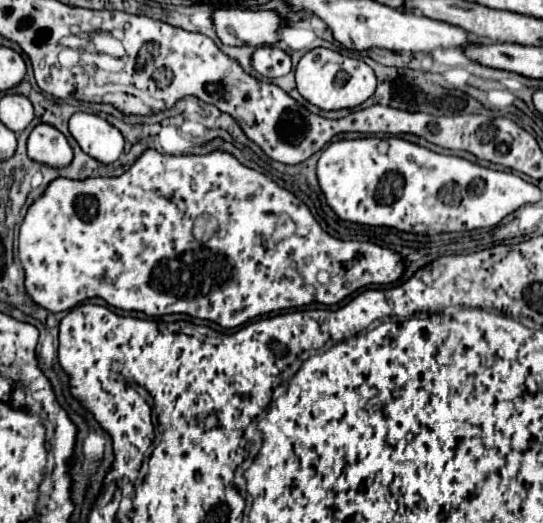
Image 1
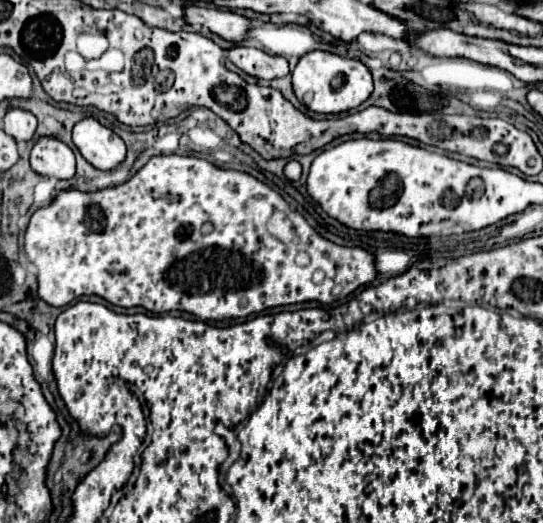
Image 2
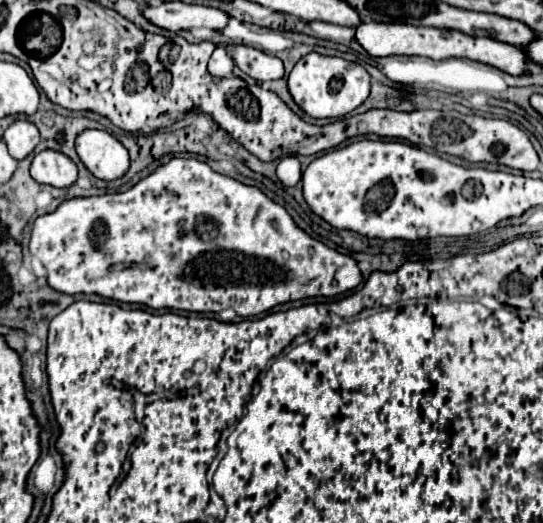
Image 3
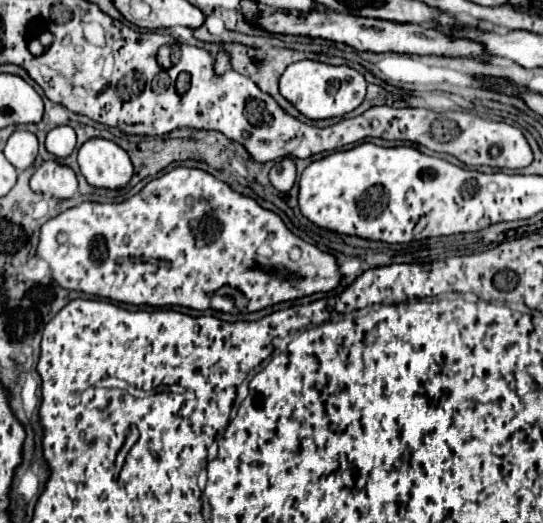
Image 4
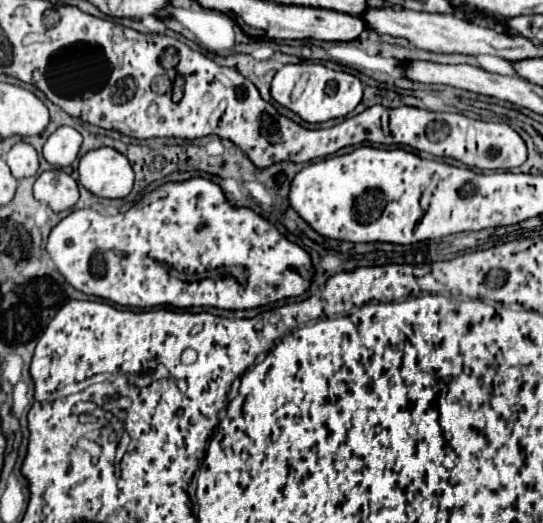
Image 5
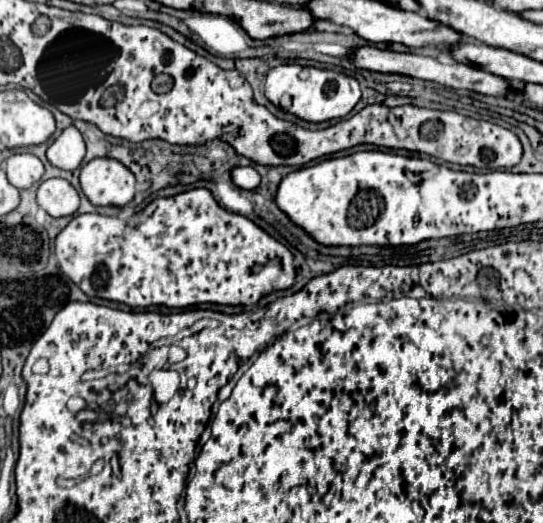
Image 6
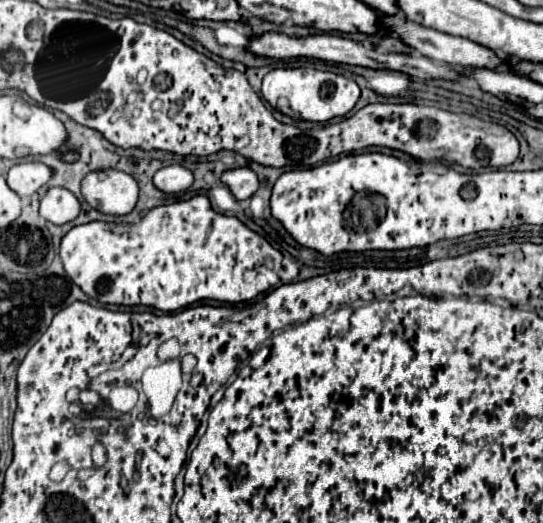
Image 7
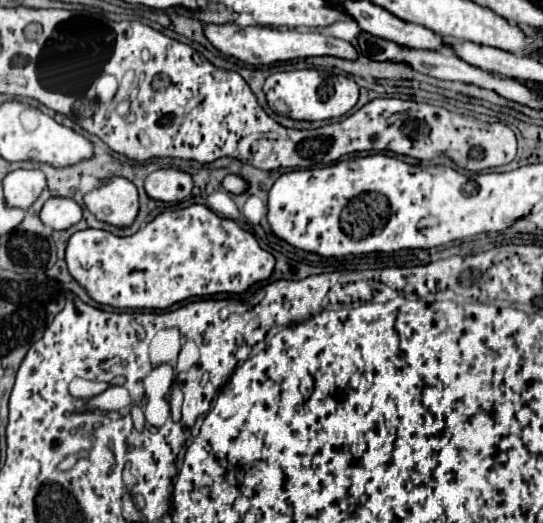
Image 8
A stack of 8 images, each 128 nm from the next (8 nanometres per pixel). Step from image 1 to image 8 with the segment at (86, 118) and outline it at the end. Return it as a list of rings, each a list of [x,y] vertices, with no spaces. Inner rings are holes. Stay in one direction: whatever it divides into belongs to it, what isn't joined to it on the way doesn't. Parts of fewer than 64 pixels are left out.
[[[114,176],[84,194],[84,204],[98,220],[130,226],[138,214],[138,190],[128,178]]]

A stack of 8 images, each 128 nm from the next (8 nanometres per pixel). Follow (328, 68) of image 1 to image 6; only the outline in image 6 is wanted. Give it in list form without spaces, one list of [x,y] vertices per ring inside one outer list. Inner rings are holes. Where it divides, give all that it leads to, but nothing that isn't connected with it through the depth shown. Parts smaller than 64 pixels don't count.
[[[282,64],[272,68],[272,72],[266,76],[266,98],[274,106],[306,122],[324,122],[346,116],[358,104],[360,84],[356,78],[340,72],[314,68],[314,66],[302,68],[300,64]]]

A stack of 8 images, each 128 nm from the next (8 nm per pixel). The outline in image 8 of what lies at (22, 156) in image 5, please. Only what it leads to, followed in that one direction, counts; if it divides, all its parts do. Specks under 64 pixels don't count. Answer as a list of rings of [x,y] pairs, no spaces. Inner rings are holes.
[[[18,168],[4,178],[2,186],[4,186],[4,196],[8,206],[26,210],[34,204],[34,200],[46,188],[46,176],[42,170]]]

